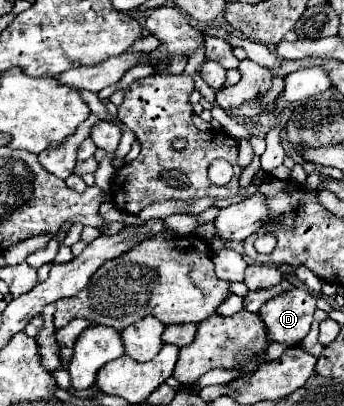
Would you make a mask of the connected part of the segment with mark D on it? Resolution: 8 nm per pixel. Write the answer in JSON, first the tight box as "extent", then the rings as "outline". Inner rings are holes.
{"extent":[259,286,315,348],"outline":[[[301,286],[267,300],[259,310],[267,328],[267,342],[279,342],[287,348],[299,346],[311,328],[315,308],[315,296]]]}

